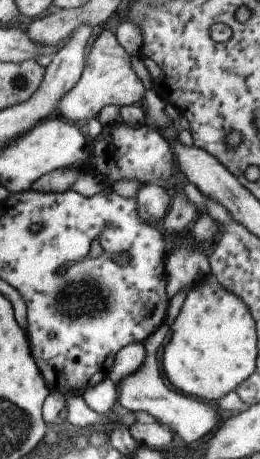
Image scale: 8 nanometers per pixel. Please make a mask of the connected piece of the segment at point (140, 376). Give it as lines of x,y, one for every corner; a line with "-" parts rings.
161,326
161,330
157,330
151,338
147,338
147,342
145,342
147,360
145,360
143,366
140,366
137,372
128,374
125,378
116,382
118,384
119,402
130,411
155,418
171,427
184,442
195,442
195,440
203,438
215,426
215,412
207,404
203,404
199,400
193,400
189,396
185,398
185,394
181,394
177,390
169,392
169,386
165,384
167,380
162,371
159,370
159,362
157,362
157,354
159,354
163,342
165,340
169,342
168,339
167,326

